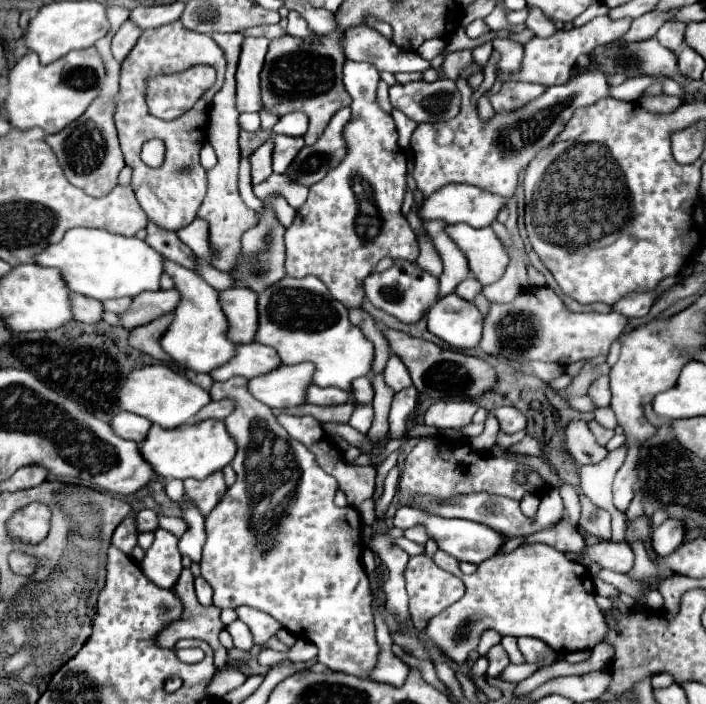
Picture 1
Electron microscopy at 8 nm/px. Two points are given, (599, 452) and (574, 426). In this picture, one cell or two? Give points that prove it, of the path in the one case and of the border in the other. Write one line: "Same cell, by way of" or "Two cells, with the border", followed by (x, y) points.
Same cell, by way of (585, 440)

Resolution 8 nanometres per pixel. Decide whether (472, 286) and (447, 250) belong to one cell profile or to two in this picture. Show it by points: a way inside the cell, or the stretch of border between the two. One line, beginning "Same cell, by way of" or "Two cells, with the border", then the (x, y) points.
Two cells, with the border (454, 294), (455, 287), (457, 287), (457, 285), (461, 283), (461, 281), (464, 281), (468, 277), (468, 274), (470, 274)

